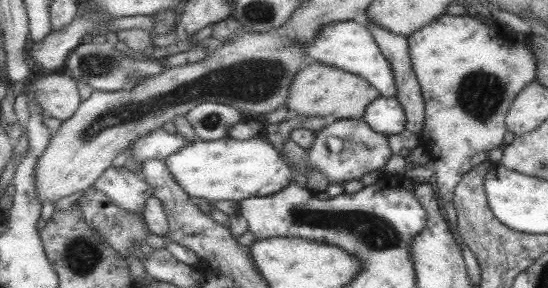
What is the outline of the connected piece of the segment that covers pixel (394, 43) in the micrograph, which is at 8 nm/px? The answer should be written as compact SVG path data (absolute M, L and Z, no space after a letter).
M368 18L365 25L371 30L372 38L391 68L395 86L394 98L404 111L404 129L419 138L424 124L424 99L407 53L407 38L389 33L370 23Z

